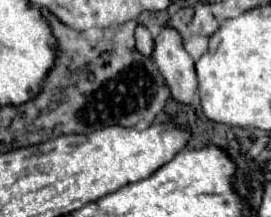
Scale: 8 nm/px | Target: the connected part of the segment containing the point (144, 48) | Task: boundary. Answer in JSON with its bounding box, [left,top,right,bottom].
[136,25,154,57]

